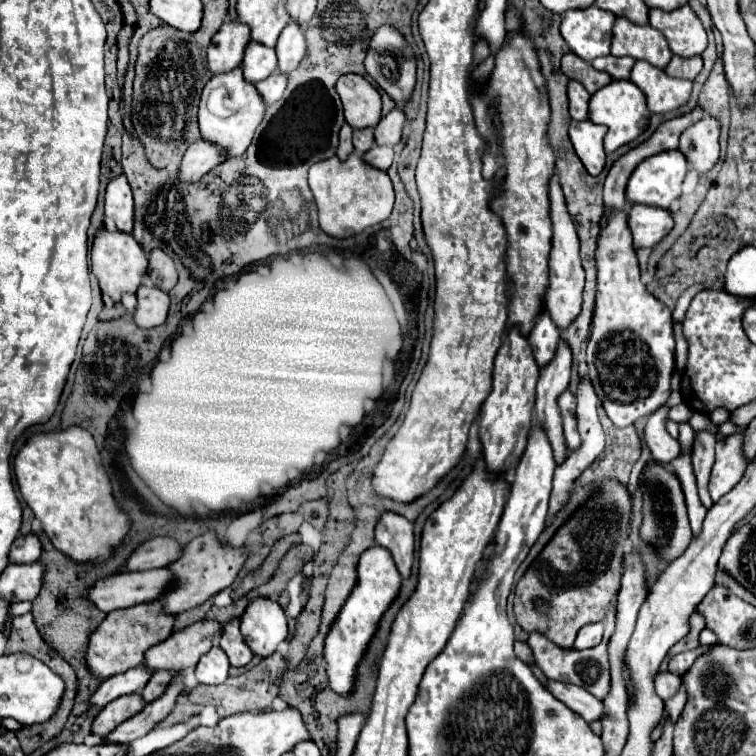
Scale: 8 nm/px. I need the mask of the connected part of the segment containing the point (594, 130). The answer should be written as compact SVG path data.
M590 120L584 122L570 122L570 140L574 144L574 150L582 164L586 166L588 174L598 176L604 170L606 154L604 154L604 140L606 126L592 124Z

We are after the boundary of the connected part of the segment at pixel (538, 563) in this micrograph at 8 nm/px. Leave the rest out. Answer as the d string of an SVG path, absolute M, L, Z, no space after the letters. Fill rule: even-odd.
M600 482L596 492L572 512L572 516L554 532L538 558L516 584L514 616L526 630L542 630L554 644L570 648L584 624L604 620L610 604L620 590L622 556L630 546L632 496L622 482ZM534 598L546 598L552 604L548 618L538 618L532 606Z

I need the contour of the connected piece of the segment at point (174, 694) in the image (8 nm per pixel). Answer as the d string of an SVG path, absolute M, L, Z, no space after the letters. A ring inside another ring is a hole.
M174 672L174 682L170 682L170 688L164 690L164 694L160 698L156 698L154 702L146 704L144 710L140 710L136 716L132 716L130 720L122 722L108 738L106 742L116 742L116 744L130 744L136 738L146 736L150 730L154 730L174 708L178 696L182 694L184 688L184 674L182 672Z

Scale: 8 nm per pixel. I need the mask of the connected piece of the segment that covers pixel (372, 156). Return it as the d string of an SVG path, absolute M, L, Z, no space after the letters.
M372 146L362 158L364 158L364 162L372 164L378 170L388 170L390 164L392 164L394 152L392 152L390 146Z

